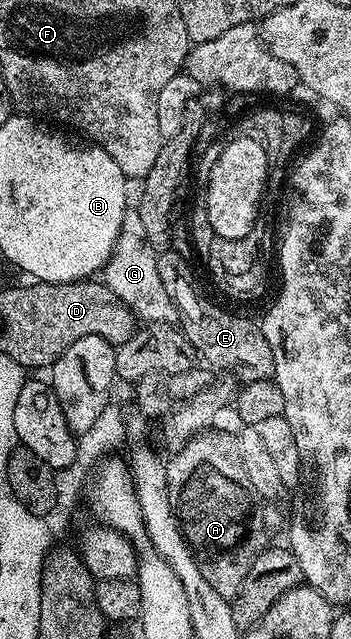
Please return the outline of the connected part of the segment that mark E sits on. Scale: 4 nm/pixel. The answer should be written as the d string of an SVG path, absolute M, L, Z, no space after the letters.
M168 248L159 254L157 272L165 284L165 292L169 292L169 296L175 301L178 321L180 323L183 321L181 323L183 333L191 341L191 347L195 349L196 355L202 361L204 358L208 362L204 362L208 367L216 371L224 370L227 373L224 375L243 384L274 379L273 352L269 348L269 340L265 340L258 321L250 322L239 314L230 314L229 311L222 310L217 303L202 298L195 291L190 264L175 251L175 248Z

